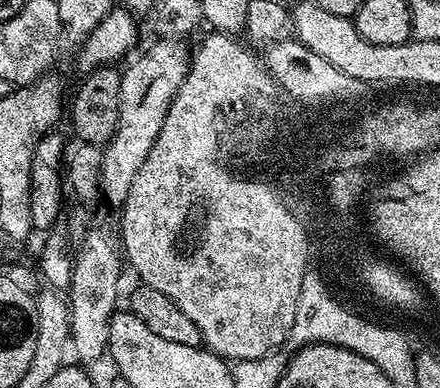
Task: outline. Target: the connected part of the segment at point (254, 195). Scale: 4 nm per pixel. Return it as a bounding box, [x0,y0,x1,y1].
[118,34,310,362]

